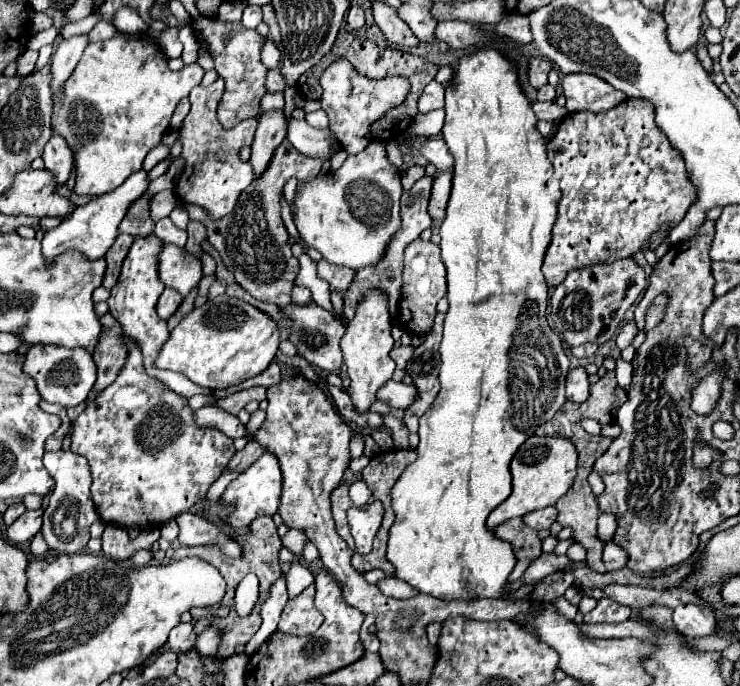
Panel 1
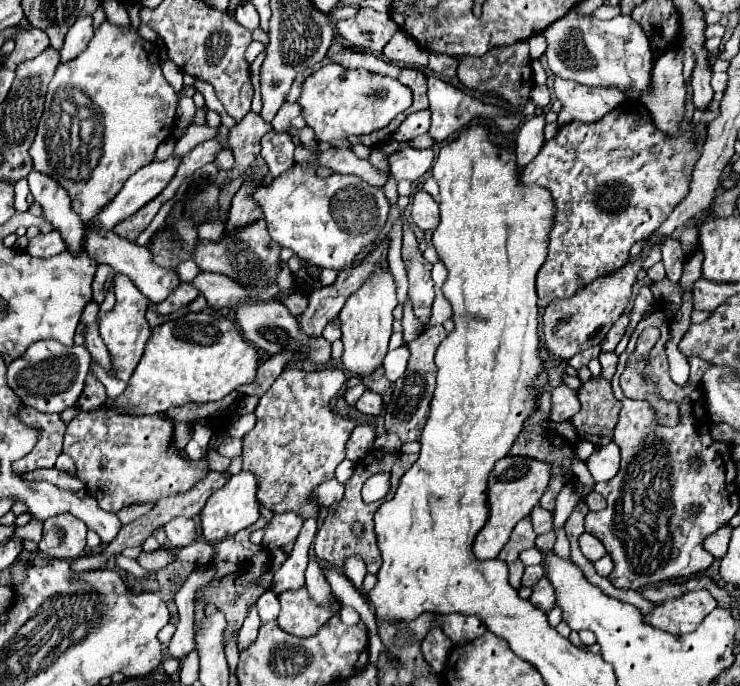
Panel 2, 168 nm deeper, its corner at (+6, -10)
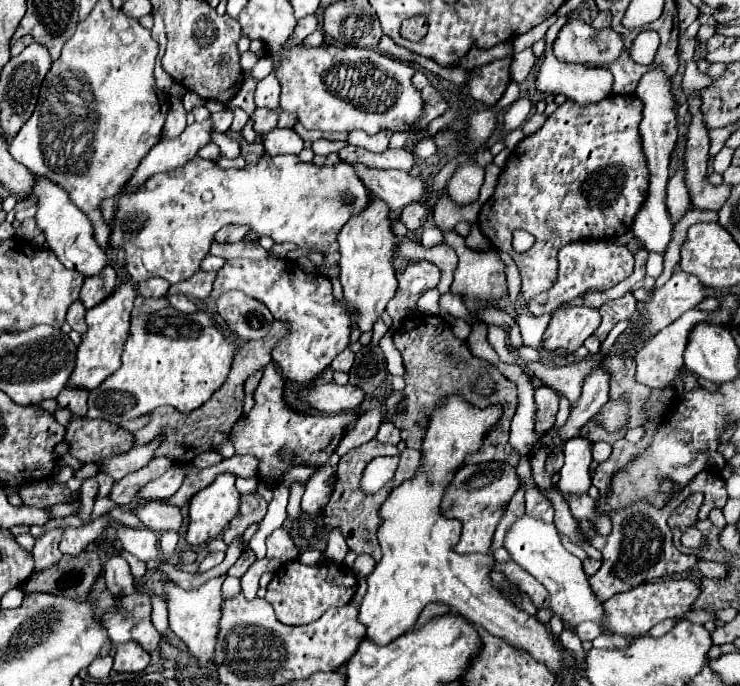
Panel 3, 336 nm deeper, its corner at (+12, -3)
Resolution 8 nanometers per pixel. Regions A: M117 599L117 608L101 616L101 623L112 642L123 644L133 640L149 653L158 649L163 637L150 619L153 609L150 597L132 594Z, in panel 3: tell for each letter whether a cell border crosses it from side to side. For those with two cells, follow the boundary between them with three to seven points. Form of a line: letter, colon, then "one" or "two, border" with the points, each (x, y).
A: one

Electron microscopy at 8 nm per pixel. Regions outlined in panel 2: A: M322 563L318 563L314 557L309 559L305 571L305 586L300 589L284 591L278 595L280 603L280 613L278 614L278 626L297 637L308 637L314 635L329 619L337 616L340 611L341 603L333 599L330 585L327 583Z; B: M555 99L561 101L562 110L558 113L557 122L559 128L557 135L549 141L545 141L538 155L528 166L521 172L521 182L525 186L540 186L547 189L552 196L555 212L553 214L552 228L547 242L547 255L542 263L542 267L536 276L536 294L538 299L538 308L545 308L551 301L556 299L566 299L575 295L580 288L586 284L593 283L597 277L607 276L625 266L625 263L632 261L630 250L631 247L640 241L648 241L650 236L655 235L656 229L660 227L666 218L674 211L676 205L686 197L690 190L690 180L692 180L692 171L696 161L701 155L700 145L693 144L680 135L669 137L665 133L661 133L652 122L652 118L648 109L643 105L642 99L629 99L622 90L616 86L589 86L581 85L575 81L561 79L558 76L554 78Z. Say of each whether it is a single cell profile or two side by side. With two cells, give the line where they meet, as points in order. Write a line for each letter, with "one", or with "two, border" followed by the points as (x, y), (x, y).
A: two, border (306, 585), (308, 593), (319, 604), (328, 603), (332, 598)
B: two, border (628, 97), (598, 120), (593, 122), (571, 121), (559, 126)

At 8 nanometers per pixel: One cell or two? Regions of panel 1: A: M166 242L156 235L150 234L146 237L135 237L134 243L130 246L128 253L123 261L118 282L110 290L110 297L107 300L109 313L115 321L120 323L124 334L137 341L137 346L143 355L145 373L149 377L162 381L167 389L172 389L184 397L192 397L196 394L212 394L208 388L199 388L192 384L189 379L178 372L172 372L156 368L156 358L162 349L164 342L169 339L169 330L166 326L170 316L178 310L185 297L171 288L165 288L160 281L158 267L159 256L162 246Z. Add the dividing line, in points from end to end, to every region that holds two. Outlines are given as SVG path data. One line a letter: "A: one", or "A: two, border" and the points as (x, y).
A: two, border (165, 288), (157, 298), (156, 313), (166, 321)

